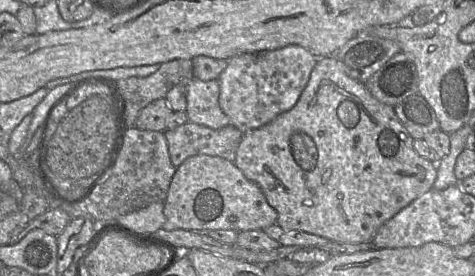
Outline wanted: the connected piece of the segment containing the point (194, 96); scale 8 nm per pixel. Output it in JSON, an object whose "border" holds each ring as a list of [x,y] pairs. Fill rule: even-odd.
{"border":[[[191,79],[185,86],[187,108],[185,113],[189,122],[212,129],[219,129],[230,124],[229,118],[219,105],[219,81]]]}

